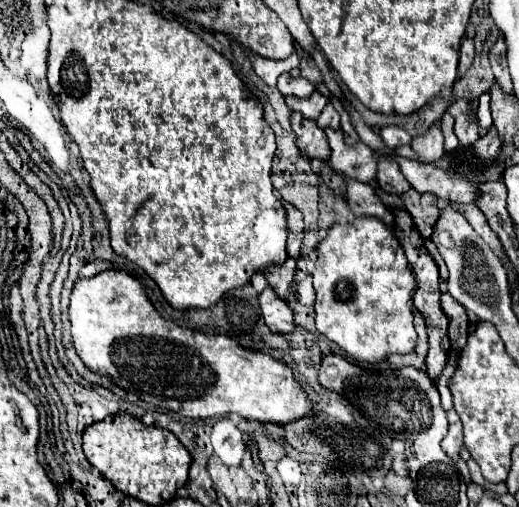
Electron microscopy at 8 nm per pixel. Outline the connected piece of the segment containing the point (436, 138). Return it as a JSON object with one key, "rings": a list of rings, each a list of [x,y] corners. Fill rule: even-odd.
{"rings":[[[441,119],[435,121],[427,133],[419,135],[413,139],[413,149],[419,153],[419,157],[429,163],[429,161],[435,161],[439,157],[445,155],[445,149],[443,149],[443,133],[441,133]]]}

